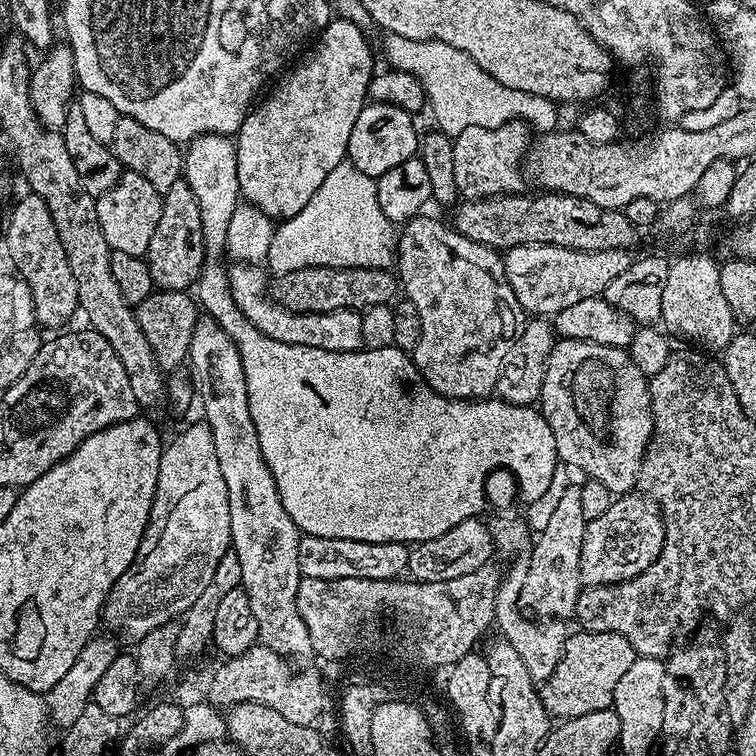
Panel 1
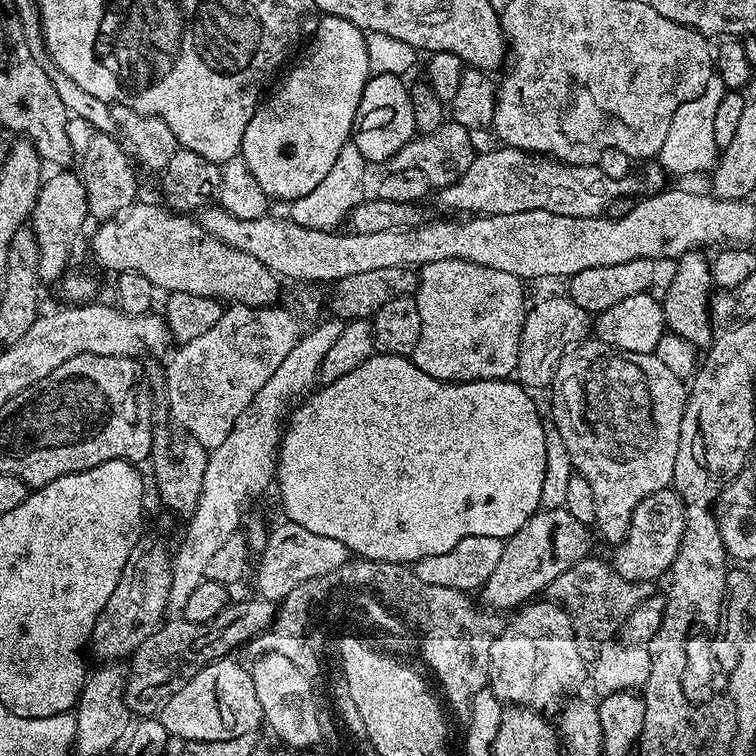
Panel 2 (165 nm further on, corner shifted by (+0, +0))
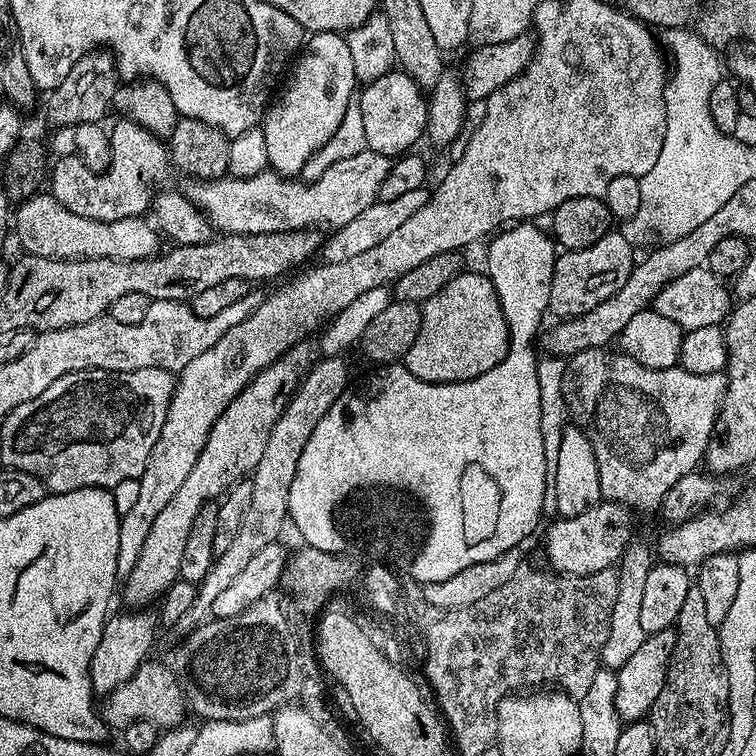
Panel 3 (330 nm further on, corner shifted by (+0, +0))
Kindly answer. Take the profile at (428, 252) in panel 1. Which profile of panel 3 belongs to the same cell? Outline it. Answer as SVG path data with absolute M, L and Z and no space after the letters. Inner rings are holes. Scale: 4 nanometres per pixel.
M462 270L422 305L418 338L402 363L422 382L460 384L494 370L507 353L508 327L491 280L483 271Z

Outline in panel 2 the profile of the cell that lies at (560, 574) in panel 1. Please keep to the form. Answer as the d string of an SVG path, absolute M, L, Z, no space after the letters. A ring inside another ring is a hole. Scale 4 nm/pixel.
M548 598L533 599L513 616L516 617L492 637L488 659L488 687L505 705L532 708L538 713L548 714L552 707L555 709L565 699L564 692L578 687L586 680L586 661L580 656L572 620L559 604Z

